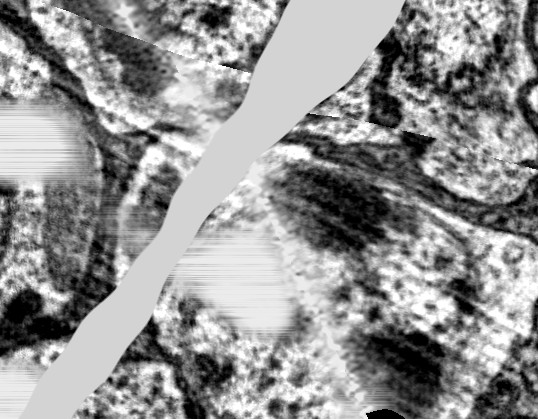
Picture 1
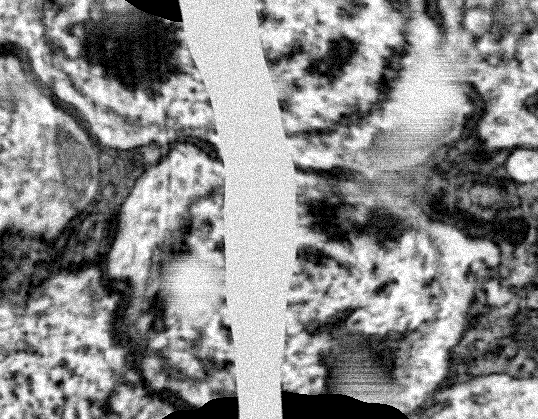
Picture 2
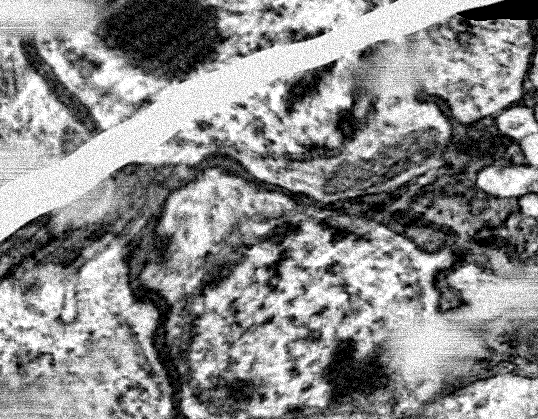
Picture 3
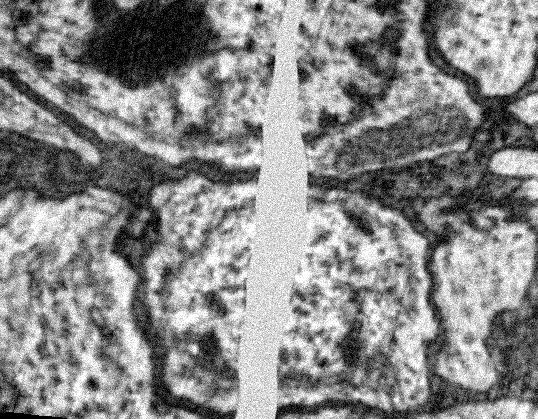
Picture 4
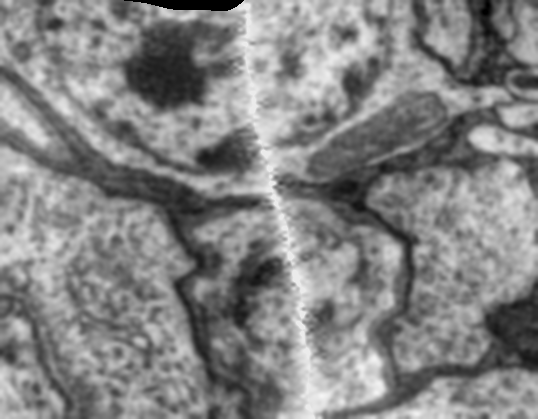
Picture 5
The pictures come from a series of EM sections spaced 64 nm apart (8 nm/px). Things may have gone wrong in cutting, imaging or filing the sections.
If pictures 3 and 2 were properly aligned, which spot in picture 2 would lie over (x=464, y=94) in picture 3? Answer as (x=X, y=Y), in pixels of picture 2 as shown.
(x=498, y=75)

